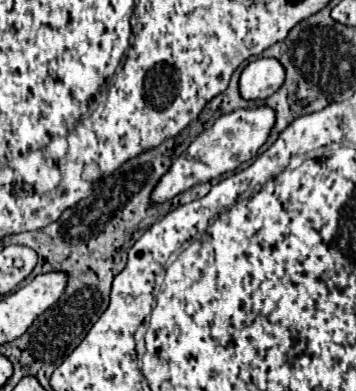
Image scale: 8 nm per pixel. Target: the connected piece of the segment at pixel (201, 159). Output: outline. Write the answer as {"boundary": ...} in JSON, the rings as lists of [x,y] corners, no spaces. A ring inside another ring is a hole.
{"boundary":[[[258,106],[252,110],[234,110],[230,114],[220,116],[212,124],[212,128],[198,134],[194,138],[194,142],[188,146],[188,150],[172,162],[168,172],[152,188],[150,202],[152,204],[164,204],[164,202],[172,200],[174,196],[178,196],[180,192],[190,190],[196,184],[210,182],[222,174],[238,170],[242,164],[250,162],[258,154],[260,146],[266,142],[270,130],[272,130],[274,120],[276,120],[274,112],[268,106]]]}

